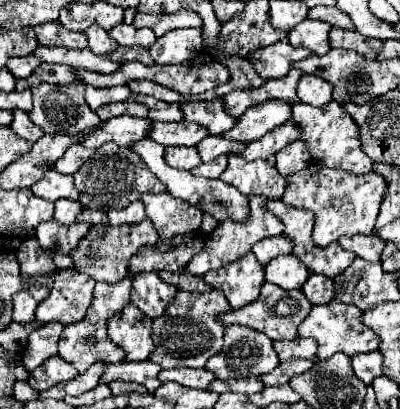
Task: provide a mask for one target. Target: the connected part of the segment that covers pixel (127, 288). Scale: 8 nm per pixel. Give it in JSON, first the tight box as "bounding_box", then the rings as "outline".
{"bounding_box":[59,279,131,373],"outline":[[[123,279],[115,285],[107,285],[107,283],[96,283],[93,298],[87,315],[77,321],[71,323],[63,329],[61,337],[59,337],[59,357],[65,359],[67,363],[71,363],[79,373],[85,373],[93,363],[103,361],[103,363],[121,363],[123,361],[123,351],[117,345],[111,345],[111,341],[107,339],[107,321],[121,312],[126,305],[129,305],[131,293],[131,279]]]}

